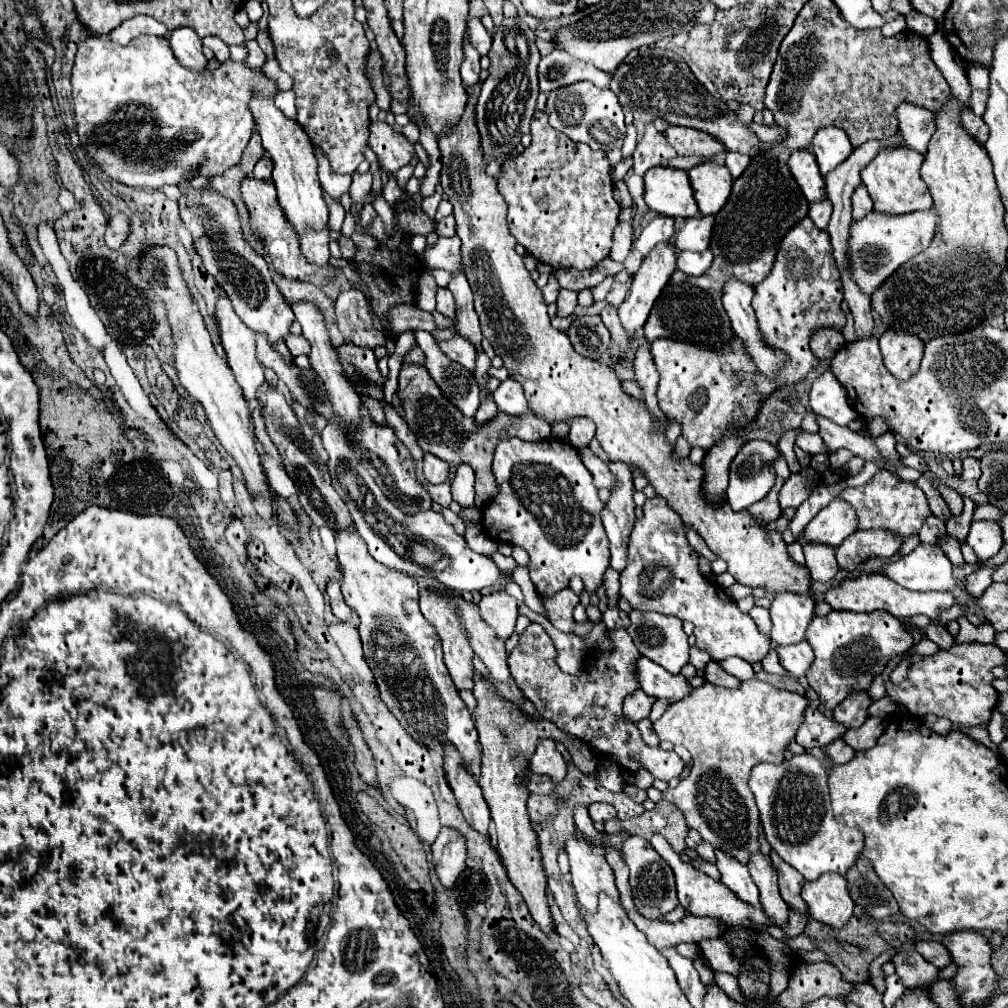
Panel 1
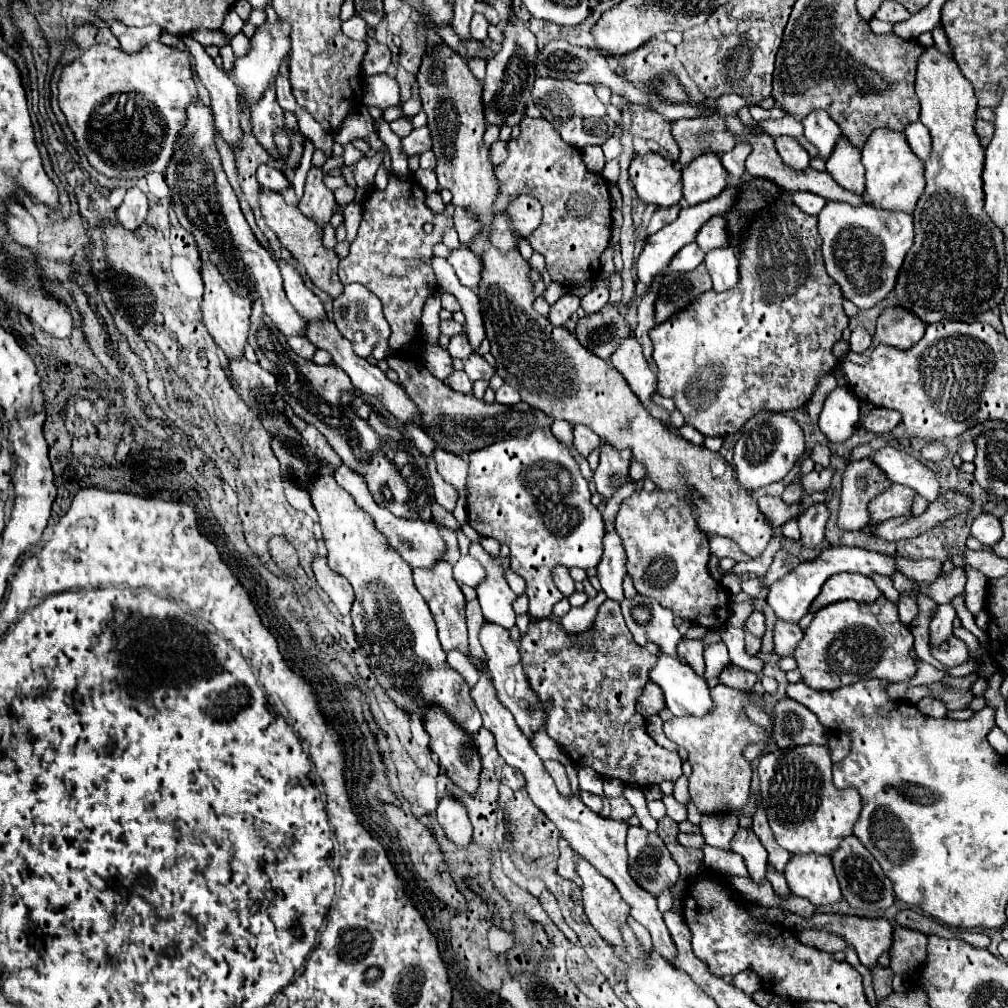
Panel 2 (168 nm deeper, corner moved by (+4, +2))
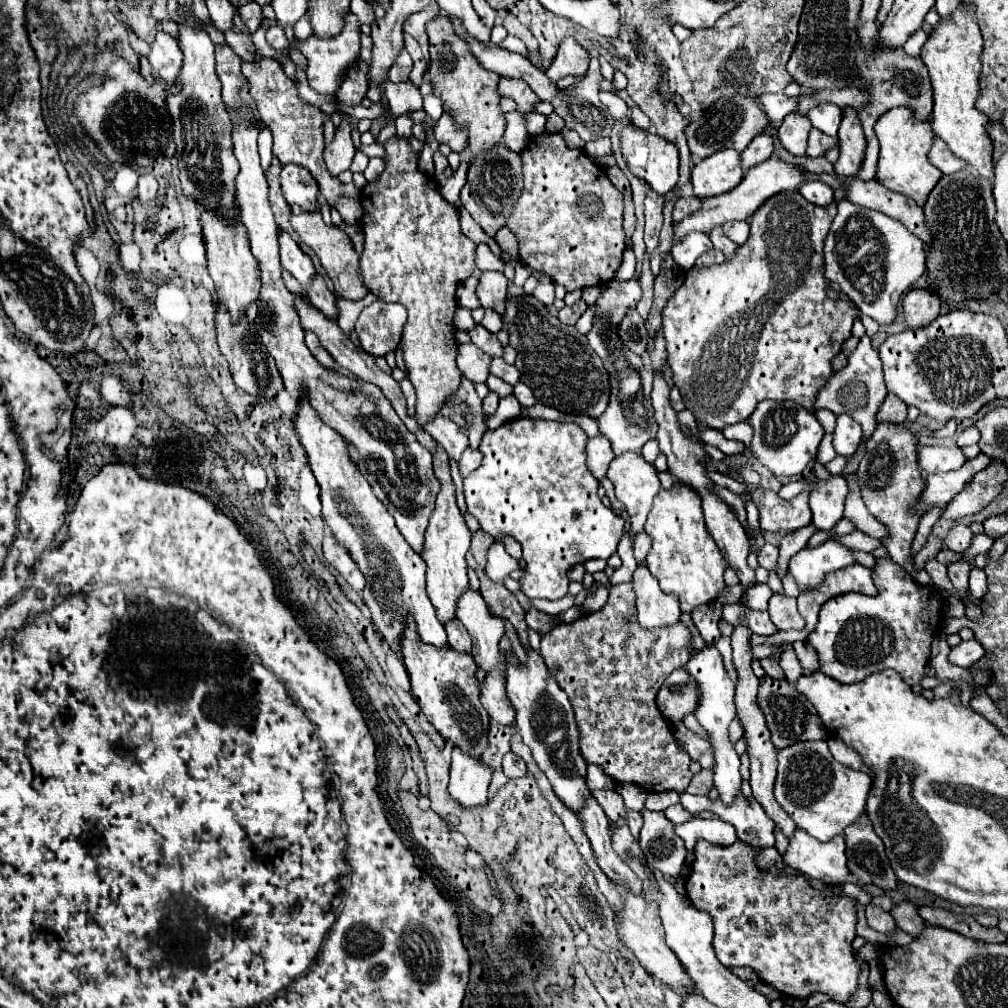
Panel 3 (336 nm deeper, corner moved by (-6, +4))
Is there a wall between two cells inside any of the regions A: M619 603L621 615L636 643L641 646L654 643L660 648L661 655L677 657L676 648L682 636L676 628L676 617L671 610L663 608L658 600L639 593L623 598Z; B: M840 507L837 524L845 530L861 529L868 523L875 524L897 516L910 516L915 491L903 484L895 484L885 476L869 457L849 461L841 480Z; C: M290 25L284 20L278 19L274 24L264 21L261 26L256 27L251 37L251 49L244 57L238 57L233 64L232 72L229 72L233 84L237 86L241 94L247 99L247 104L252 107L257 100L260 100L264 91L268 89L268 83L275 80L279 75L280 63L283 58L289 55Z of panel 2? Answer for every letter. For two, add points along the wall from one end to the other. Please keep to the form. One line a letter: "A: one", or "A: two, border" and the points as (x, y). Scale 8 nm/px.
A: one
B: two, border (892, 482), (886, 490), (882, 491), (868, 503), (867, 510), (870, 514), (871, 522)
C: one

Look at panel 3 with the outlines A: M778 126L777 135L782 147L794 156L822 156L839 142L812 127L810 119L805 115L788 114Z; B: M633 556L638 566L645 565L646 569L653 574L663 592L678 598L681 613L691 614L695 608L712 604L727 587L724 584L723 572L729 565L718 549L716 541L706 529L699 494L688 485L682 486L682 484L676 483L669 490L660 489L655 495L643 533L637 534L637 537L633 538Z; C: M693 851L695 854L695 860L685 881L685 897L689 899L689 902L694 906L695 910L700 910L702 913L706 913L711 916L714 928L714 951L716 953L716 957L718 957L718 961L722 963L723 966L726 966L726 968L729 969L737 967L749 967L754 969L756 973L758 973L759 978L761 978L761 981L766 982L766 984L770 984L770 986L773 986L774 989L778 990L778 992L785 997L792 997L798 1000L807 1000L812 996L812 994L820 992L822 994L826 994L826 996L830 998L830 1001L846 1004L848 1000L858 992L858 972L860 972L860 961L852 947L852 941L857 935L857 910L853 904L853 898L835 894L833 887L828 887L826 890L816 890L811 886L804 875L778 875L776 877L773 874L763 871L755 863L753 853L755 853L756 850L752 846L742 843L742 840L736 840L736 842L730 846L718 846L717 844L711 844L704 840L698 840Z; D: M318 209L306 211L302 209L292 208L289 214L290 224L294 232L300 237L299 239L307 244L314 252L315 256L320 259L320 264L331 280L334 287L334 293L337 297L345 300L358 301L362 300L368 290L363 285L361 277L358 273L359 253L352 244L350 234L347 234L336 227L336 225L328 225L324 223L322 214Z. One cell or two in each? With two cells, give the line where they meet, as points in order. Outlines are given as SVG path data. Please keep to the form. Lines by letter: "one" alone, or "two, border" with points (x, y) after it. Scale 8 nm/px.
A: two, border (813, 127), (808, 132), (806, 154)
B: two, border (643, 533), (651, 540), (650, 547), (645, 555), (645, 564)
C: one
D: one

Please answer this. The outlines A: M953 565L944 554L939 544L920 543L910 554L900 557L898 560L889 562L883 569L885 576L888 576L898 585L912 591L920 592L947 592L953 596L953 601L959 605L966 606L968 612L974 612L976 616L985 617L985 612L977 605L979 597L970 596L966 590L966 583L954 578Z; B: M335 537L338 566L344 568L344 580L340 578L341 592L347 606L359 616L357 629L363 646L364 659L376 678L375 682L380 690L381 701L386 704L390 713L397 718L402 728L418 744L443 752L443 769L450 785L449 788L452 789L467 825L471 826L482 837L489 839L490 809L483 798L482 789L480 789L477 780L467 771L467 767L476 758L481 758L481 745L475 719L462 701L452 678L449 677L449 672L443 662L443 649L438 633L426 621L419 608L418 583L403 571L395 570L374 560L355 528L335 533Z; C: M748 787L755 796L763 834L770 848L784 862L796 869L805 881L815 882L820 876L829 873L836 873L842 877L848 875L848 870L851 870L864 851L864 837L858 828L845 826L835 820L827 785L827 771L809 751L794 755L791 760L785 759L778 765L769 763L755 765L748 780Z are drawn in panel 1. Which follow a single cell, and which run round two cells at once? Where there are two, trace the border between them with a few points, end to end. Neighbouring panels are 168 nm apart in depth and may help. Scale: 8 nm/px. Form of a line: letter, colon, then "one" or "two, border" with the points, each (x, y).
A: one
B: two, border (443, 752), (443, 748), (449, 744), (460, 755), (461, 760), (467, 766)
C: one

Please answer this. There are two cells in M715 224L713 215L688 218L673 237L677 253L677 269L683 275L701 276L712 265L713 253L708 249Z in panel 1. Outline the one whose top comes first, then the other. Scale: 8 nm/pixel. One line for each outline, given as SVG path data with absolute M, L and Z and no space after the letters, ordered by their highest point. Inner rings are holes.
M701 215L700 218L688 218L673 237L677 251L705 252L710 245L711 234L715 224L713 215Z
M710 249L698 253L695 251L679 251L677 253L677 269L681 270L683 275L701 276L712 265L713 253Z

